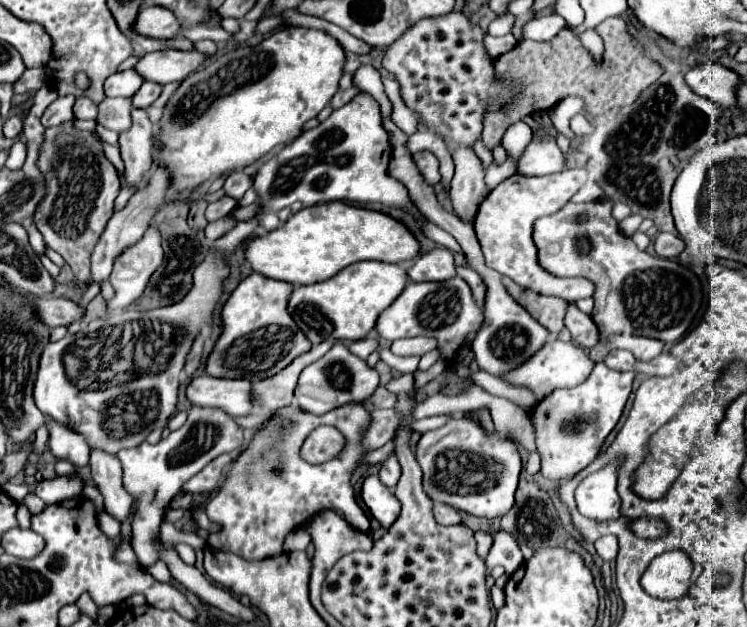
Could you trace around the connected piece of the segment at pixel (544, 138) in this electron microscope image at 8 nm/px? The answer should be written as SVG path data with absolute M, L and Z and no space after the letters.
M548 112L532 114L532 118L540 124L540 128L532 132L530 144L520 154L518 172L524 176L544 176L544 174L566 170L564 156L562 156L556 140L546 134L546 130L552 128L552 120L550 120Z

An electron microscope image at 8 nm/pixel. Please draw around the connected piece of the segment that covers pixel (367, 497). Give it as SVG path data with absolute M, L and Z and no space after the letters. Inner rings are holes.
M368 476L362 486L362 500L370 508L372 516L384 526L392 526L400 514L400 502L381 482L378 476ZM378 488L382 494L378 494Z

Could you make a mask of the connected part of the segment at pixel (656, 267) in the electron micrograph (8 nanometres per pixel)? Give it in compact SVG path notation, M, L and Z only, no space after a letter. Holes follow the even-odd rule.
M606 198L588 204L568 202L556 214L538 218L534 222L534 242L538 246L540 264L556 276L584 276L592 278L596 284L596 324L590 316L580 312L576 304L572 304L568 310L566 328L572 334L572 342L582 348L592 348L598 344L598 330L600 342L606 342L606 338L614 334L656 338L664 344L678 342L694 320L692 272L678 262L638 250L632 240L618 230L618 222L610 212L612 202ZM580 238L588 240L588 252L578 252L574 242Z

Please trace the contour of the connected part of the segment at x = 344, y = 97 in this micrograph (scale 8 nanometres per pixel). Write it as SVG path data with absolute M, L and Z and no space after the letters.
M352 86L352 88L348 88L348 90L338 90L336 94L334 94L334 98L332 98L332 106L334 108L340 108L340 106L344 106L344 104L348 104L356 94L360 94L360 90L356 88L356 86Z

